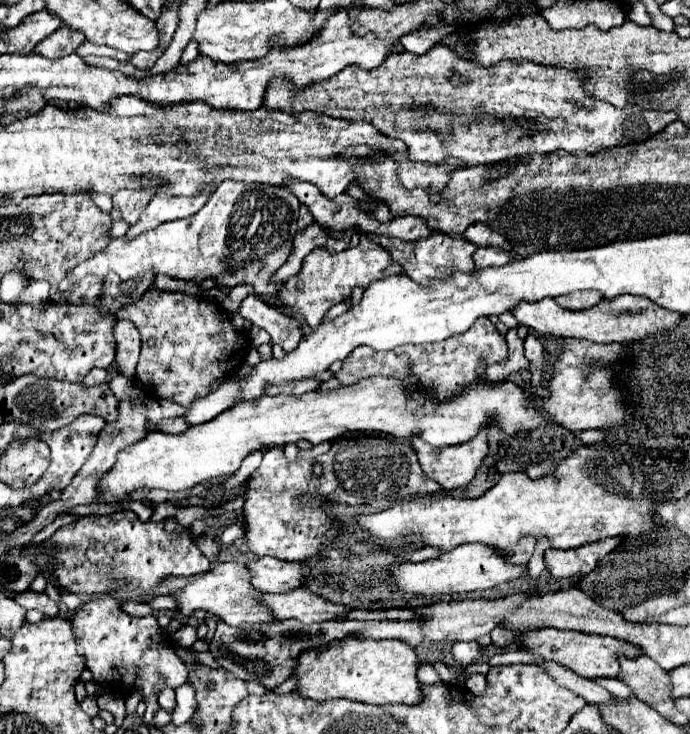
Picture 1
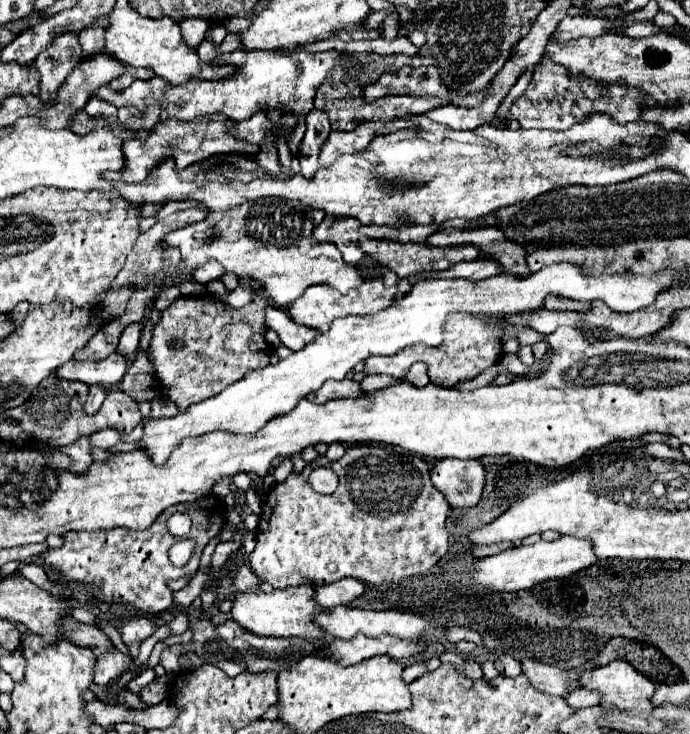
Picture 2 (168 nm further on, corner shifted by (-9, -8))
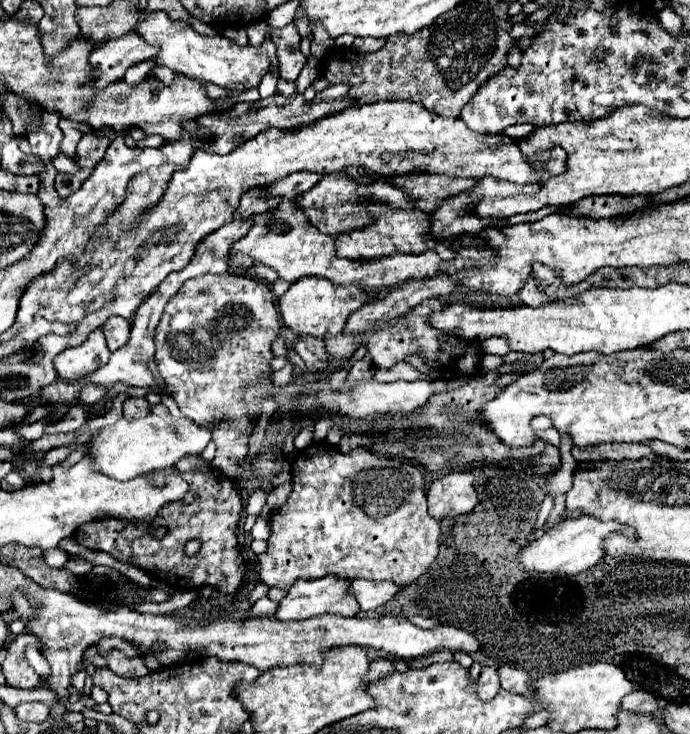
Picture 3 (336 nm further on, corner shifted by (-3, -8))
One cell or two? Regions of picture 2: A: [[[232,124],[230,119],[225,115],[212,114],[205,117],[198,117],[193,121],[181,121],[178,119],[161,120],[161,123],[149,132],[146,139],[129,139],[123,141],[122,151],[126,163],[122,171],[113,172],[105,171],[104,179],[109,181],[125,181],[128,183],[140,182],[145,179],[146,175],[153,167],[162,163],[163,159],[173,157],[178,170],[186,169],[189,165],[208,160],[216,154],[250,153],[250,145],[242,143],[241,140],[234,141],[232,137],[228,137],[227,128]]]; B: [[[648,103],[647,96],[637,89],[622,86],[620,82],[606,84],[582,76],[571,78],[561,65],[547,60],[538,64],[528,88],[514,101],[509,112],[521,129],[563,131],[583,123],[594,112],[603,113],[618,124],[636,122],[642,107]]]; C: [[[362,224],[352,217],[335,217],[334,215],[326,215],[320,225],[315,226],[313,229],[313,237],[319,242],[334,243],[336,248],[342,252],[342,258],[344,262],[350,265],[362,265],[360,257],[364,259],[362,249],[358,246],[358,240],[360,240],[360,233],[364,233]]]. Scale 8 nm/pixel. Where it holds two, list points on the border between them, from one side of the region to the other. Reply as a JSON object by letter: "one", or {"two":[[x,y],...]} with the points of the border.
{"A":"one","B":"one","C":"one"}

